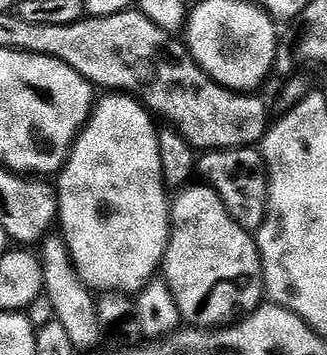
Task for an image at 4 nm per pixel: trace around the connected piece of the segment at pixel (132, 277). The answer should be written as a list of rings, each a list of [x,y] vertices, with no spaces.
[[[122,93],[103,95],[92,108],[91,116],[57,177],[57,225],[63,228],[63,242],[69,247],[77,275],[88,289],[103,295],[138,295],[160,272],[167,253],[171,238],[171,205],[161,171],[160,130],[155,129],[155,124],[156,118],[143,102]]]

